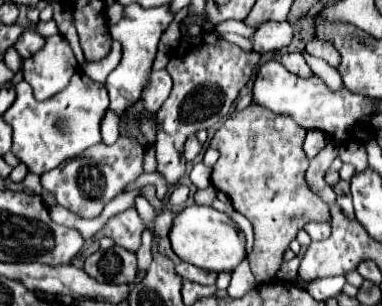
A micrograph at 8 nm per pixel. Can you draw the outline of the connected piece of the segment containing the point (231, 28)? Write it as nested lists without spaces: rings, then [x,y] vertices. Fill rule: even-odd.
[[[226,20],[226,22],[220,22],[220,24],[214,26],[214,30],[216,30],[218,34],[236,32],[236,34],[240,34],[240,36],[244,36],[244,32],[246,32],[246,38],[252,38],[252,34],[254,34],[254,32],[252,32],[246,24],[242,24],[240,20]]]

